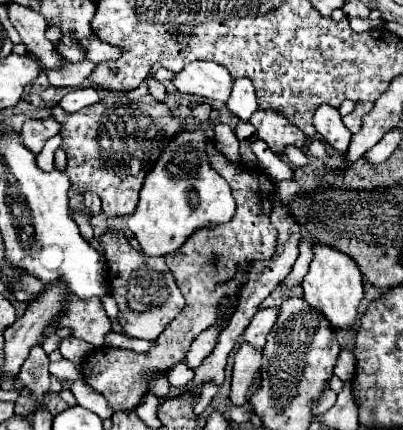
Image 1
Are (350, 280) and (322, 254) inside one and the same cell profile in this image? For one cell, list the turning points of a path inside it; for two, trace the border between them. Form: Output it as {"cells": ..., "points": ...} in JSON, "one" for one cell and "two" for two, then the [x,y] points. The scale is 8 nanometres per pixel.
{"cells":"one","points":[[341,264]]}

